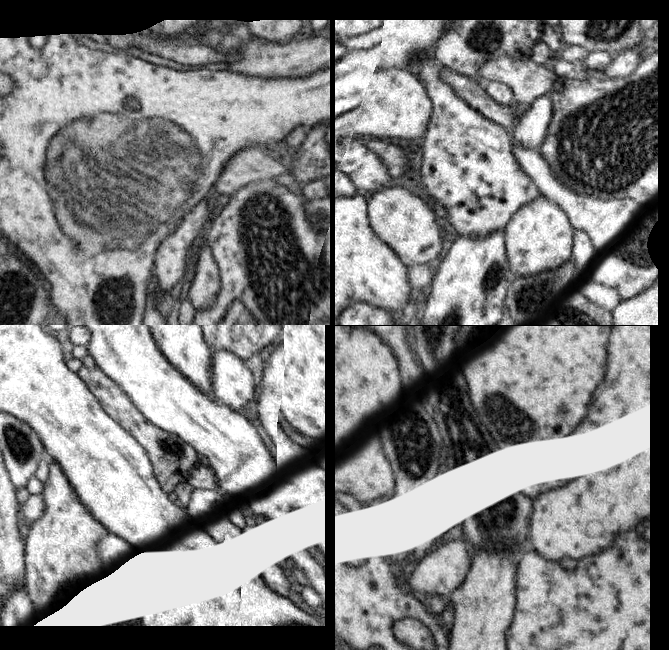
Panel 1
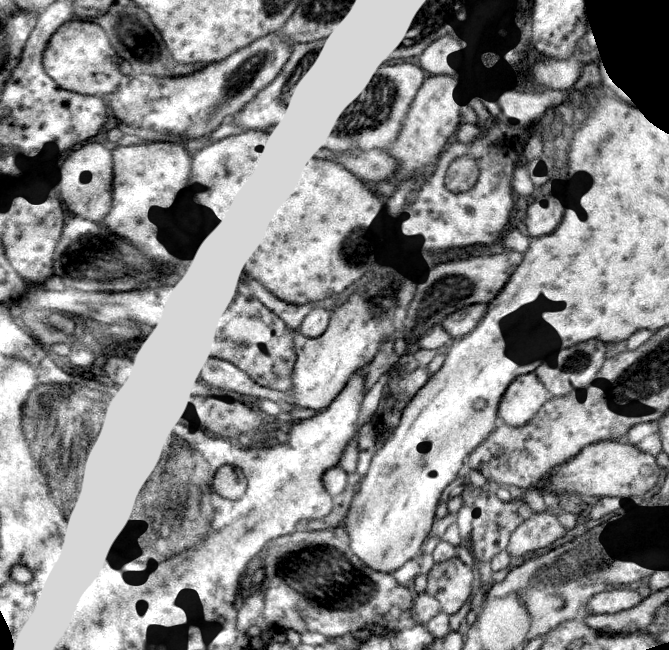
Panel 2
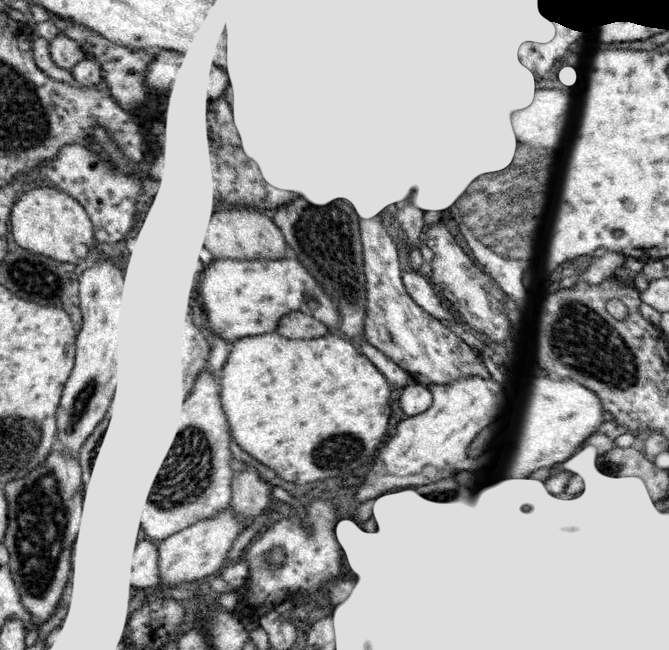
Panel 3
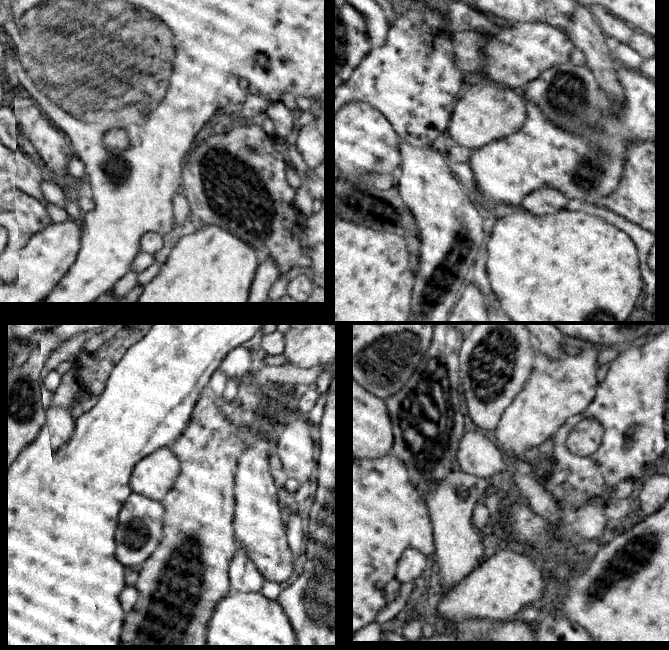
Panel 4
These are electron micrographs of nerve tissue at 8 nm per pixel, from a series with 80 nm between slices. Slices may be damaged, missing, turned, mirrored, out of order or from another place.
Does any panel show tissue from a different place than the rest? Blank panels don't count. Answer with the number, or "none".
none

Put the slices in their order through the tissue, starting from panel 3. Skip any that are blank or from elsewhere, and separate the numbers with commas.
3, 2, 4, 1

